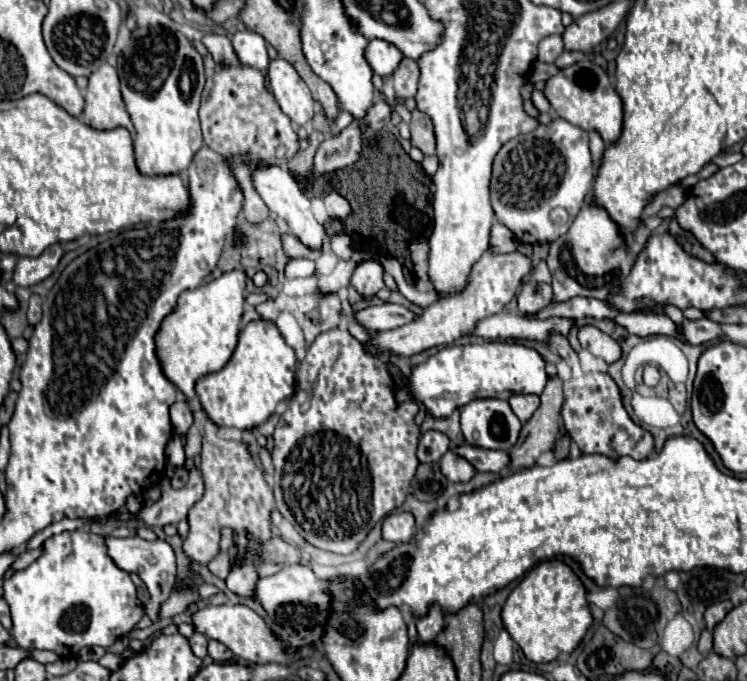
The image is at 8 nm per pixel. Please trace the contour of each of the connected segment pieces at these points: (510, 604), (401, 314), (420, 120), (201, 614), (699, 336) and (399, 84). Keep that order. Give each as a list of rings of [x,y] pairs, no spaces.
[[[559,560],[541,562],[529,570],[509,594],[501,618],[509,636],[531,662],[553,662],[561,652],[573,652],[593,620],[583,584],[575,578],[571,568]]]
[[[385,302],[381,306],[369,306],[355,314],[357,320],[371,332],[375,330],[393,330],[403,324],[409,324],[411,320],[417,320],[417,314],[401,304]]]
[[[413,110],[411,112],[411,144],[417,146],[425,156],[435,154],[435,132],[433,132],[433,124],[431,118],[425,112]]]
[[[209,604],[205,608],[199,608],[191,616],[191,624],[195,626],[195,632],[207,636],[209,640],[219,640],[241,660],[247,660],[253,664],[267,664],[267,662],[287,664],[291,660],[291,656],[283,652],[283,644],[267,628],[265,620],[247,606],[233,606],[233,604],[213,606],[213,604]]]
[[[701,318],[701,320],[695,320],[695,322],[685,320],[683,328],[679,328],[679,330],[687,338],[687,342],[691,342],[695,346],[711,342],[715,338],[723,338],[721,324],[717,324],[713,320],[707,320],[707,318]]]
[[[403,58],[403,62],[399,64],[399,68],[393,72],[393,86],[395,86],[394,99],[397,98],[413,98],[417,94],[417,86],[419,86],[419,64],[411,58]]]

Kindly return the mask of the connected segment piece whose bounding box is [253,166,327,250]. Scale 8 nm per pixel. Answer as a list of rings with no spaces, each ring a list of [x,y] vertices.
[[[255,166],[253,170],[253,184],[255,184],[255,190],[259,192],[259,196],[263,198],[263,202],[267,204],[267,208],[271,210],[273,216],[281,218],[289,232],[299,238],[299,242],[311,250],[317,250],[317,248],[323,248],[325,240],[327,240],[327,230],[321,222],[317,222],[317,218],[313,216],[311,212],[311,200],[309,196],[299,188],[297,180],[283,168],[279,166],[269,166],[269,168],[261,168],[261,166]]]

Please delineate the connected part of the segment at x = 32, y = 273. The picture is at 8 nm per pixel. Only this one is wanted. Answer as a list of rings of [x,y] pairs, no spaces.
[[[53,244],[37,258],[21,258],[13,272],[13,282],[19,286],[33,286],[43,282],[47,276],[55,272],[63,254],[65,250],[59,244]]]

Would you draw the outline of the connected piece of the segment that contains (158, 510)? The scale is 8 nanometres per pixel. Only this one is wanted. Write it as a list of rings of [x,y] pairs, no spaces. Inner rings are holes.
[[[199,468],[189,470],[189,482],[181,490],[173,490],[167,480],[161,482],[161,500],[155,504],[147,504],[137,514],[149,526],[167,526],[177,524],[187,518],[187,512],[203,498],[203,476]]]

